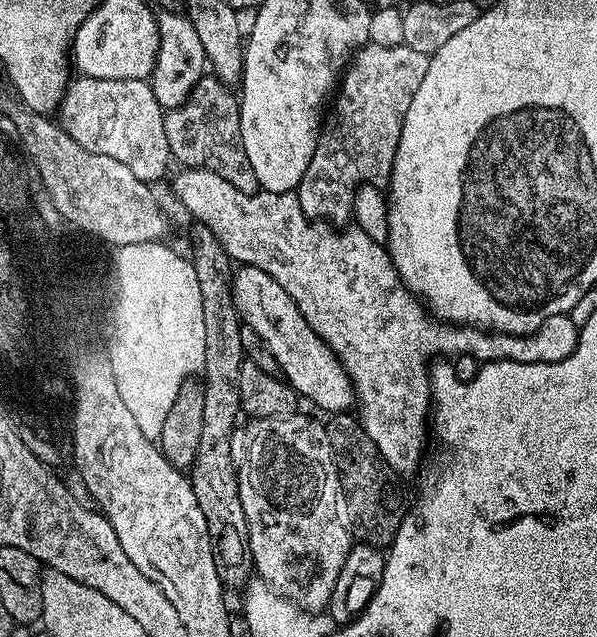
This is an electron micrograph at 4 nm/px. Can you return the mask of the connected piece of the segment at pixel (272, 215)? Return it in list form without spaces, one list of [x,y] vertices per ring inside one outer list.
[[[184,167],[179,171],[183,172],[179,172],[175,176],[175,196],[183,203],[184,210],[192,216],[190,219],[209,226],[209,230],[213,230],[217,242],[231,255],[231,259],[236,265],[265,270],[265,274],[269,274],[269,278],[273,278],[277,282],[277,286],[281,286],[281,290],[285,290],[285,294],[289,294],[289,298],[293,298],[293,302],[297,306],[297,310],[301,310],[305,322],[309,322],[309,326],[313,326],[315,333],[333,350],[333,354],[339,359],[341,366],[347,371],[351,379],[351,385],[355,391],[357,415],[360,424],[362,424],[365,430],[365,434],[369,434],[369,438],[373,438],[377,450],[381,450],[385,462],[389,462],[389,466],[397,474],[411,472],[418,466],[419,459],[423,456],[423,443],[426,442],[427,436],[429,440],[431,381],[429,379],[429,363],[427,364],[427,359],[430,356],[439,356],[435,358],[470,358],[475,362],[478,362],[478,360],[483,360],[479,362],[508,360],[509,362],[525,362],[526,364],[548,364],[549,362],[561,362],[565,358],[569,358],[569,354],[573,354],[573,350],[577,346],[580,325],[574,324],[570,315],[553,314],[553,318],[545,318],[545,322],[541,322],[541,326],[537,326],[537,330],[533,330],[524,336],[514,336],[504,332],[489,332],[481,328],[468,328],[465,324],[444,322],[432,316],[423,301],[403,285],[403,280],[399,277],[399,271],[392,264],[391,256],[387,253],[386,247],[373,242],[373,238],[369,238],[369,234],[365,234],[365,230],[361,230],[357,226],[347,226],[342,230],[336,230],[330,223],[308,220],[303,215],[302,210],[299,209],[299,198],[295,192],[265,192],[260,190],[250,196],[233,186],[229,186],[229,182],[225,182],[225,178],[217,178],[217,174],[213,174],[204,168]]]

